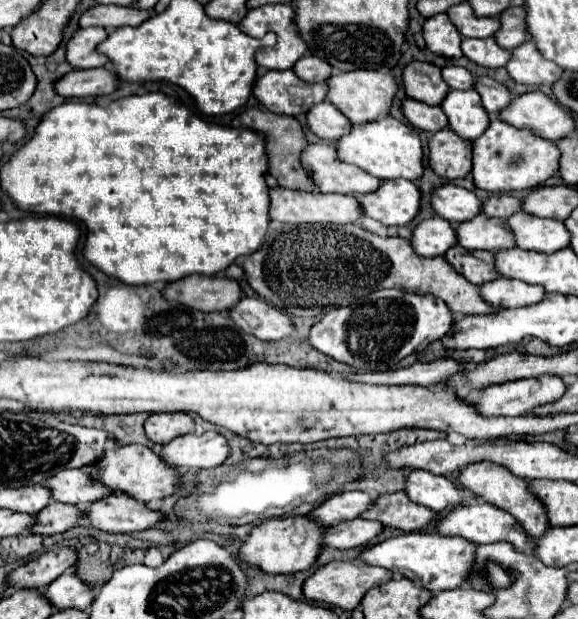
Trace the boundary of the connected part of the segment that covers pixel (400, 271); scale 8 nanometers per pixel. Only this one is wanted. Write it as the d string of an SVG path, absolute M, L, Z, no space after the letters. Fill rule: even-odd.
M284 224L280 230L268 232L264 246L252 256L236 260L246 272L248 284L270 304L284 310L288 316L322 316L332 308L348 306L352 300L366 296L380 288L398 288L402 292L424 292L440 296L456 316L464 314L490 314L502 308L494 308L480 296L480 288L460 276L444 256L424 258L418 256L412 244L404 238L380 238L358 224Z

